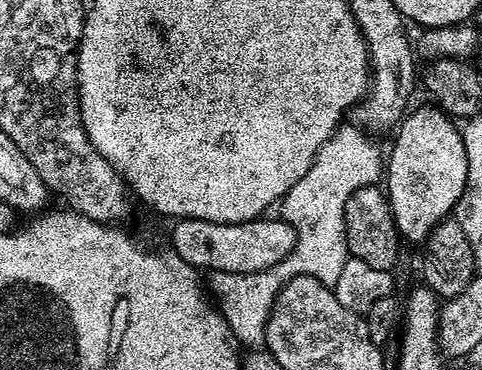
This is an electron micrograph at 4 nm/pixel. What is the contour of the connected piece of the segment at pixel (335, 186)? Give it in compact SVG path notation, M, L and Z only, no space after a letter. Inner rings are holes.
M341 124L336 127L336 131L328 137L326 144L322 144L322 148L316 153L318 160L318 212L308 212L306 218L300 218L300 220L304 220L304 224L302 224L302 228L296 229L296 246L292 249L292 255L284 258L278 264L274 264L270 269L264 270L261 274L251 275L250 282L254 288L249 288L245 294L232 294L232 290L240 290L240 286L236 286L236 278L224 278L224 286L220 286L220 272L214 270L207 275L206 286L218 307L218 313L224 323L228 325L231 337L241 347L244 345L248 346L244 348L256 348L265 341L272 316L272 303L276 301L276 295L279 294L282 287L290 280L294 280L298 276L310 276L317 278L324 286L335 287L338 275L342 273L342 264L346 264L350 257L346 228L344 227L346 200L350 200L350 196L354 196L354 192L358 192L363 186L377 185L381 181L382 171L386 166L385 159L382 156L380 159L380 146L376 142L379 141L373 135L361 130L355 124ZM334 230L336 230L336 238L340 238L340 260L334 260Z

